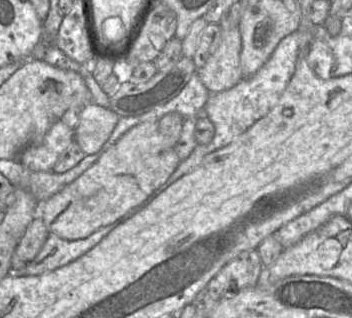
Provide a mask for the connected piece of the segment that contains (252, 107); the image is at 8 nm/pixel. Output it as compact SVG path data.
M298 30L284 37L276 46L269 59L250 78L243 78L234 87L220 92L210 93L203 108L203 114L213 123L215 132L208 144L199 145L190 155L179 162L168 180L157 188L144 202L136 206L136 213L144 208L153 198L163 192L177 179L191 172L199 165L203 157L212 151L229 145L239 135L250 128L257 120L265 116L277 103L281 93L288 85L296 67L299 56Z

